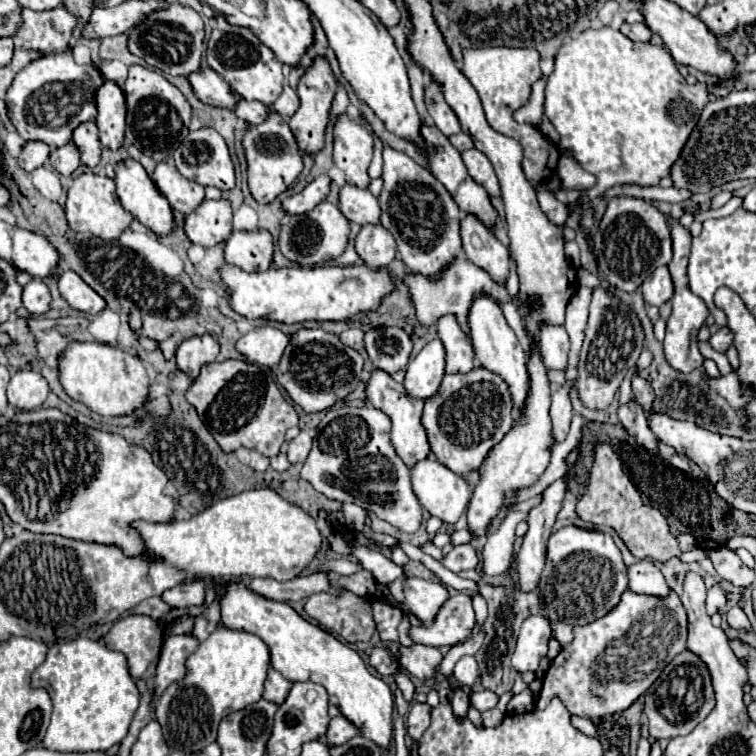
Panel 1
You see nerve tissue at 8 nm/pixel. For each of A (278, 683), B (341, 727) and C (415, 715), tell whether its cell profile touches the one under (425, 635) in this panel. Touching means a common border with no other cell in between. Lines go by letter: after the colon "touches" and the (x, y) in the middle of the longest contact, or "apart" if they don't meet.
A: apart
B: apart
C: apart

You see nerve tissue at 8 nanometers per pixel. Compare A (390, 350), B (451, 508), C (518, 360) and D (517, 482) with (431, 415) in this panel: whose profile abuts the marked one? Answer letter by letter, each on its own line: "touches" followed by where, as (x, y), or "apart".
A: apart
B: touches (445, 466)
C: touches (505, 383)
D: touches (497, 444)

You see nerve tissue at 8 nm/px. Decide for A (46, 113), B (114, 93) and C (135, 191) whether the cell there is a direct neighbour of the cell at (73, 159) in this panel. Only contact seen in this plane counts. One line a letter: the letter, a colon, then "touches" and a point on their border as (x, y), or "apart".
A: touches (61, 145)
B: apart
C: apart

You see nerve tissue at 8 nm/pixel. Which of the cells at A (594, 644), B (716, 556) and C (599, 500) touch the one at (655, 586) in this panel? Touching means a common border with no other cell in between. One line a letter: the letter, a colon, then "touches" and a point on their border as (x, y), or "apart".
A: touches (648, 593)
B: apart
C: touches (646, 558)

